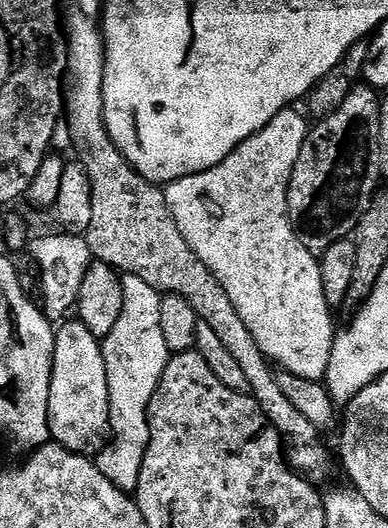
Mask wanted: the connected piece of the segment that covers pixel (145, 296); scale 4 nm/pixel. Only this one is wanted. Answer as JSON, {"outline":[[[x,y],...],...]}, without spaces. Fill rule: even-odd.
{"outline":[[[132,274],[122,275],[123,295],[125,304],[121,308],[121,317],[109,332],[107,338],[102,339],[105,372],[109,380],[109,404],[111,405],[111,436],[107,447],[97,455],[99,471],[111,481],[119,490],[134,492],[139,483],[139,473],[145,460],[145,452],[149,448],[151,433],[149,432],[149,404],[159,387],[161,376],[167,367],[169,351],[161,333],[161,295],[145,280]]]}

